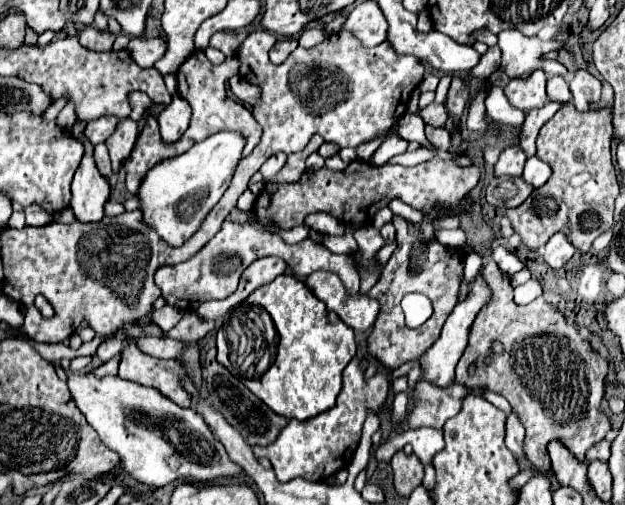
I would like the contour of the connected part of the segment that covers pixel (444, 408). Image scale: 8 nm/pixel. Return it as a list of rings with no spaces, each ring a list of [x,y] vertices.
[[[413,366],[409,370],[409,384],[415,386],[413,394],[413,406],[407,414],[409,428],[421,428],[421,426],[433,426],[443,428],[443,424],[459,414],[461,402],[465,396],[469,396],[469,388],[461,384],[453,384],[451,388],[435,388],[427,382],[419,382],[421,368]]]

